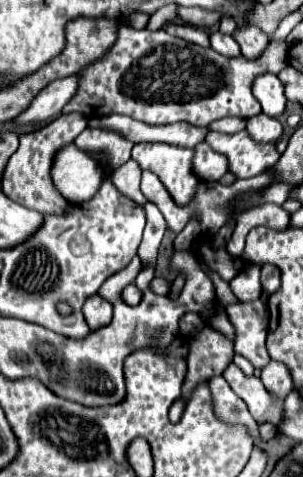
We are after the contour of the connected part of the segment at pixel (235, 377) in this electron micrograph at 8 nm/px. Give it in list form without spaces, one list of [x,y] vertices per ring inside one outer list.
[[[231,364],[225,370],[223,378],[229,382],[231,390],[247,404],[247,408],[253,414],[255,420],[259,420],[259,422],[267,422],[269,420],[275,426],[279,426],[279,422],[283,418],[283,402],[273,400],[265,392],[265,388],[261,384],[261,378],[257,378],[257,376],[247,378],[241,370],[237,370],[235,364]]]

